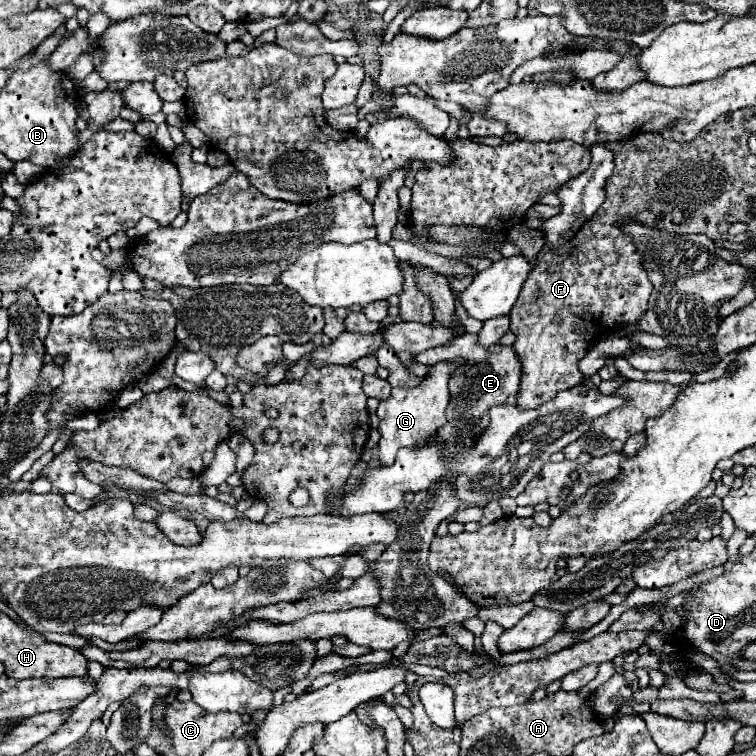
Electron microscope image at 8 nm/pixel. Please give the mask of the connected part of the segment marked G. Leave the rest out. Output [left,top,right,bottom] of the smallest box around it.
[378,364,454,466]

